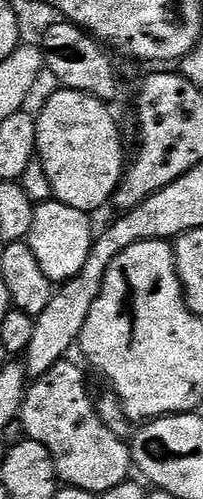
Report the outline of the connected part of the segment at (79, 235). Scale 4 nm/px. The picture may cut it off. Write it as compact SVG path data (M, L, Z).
M40 201L33 206L26 242L42 273L51 279L53 284L60 285L74 277L84 265L94 240L94 230L92 231L91 225L88 224L88 219L89 216L85 212L65 203Z

